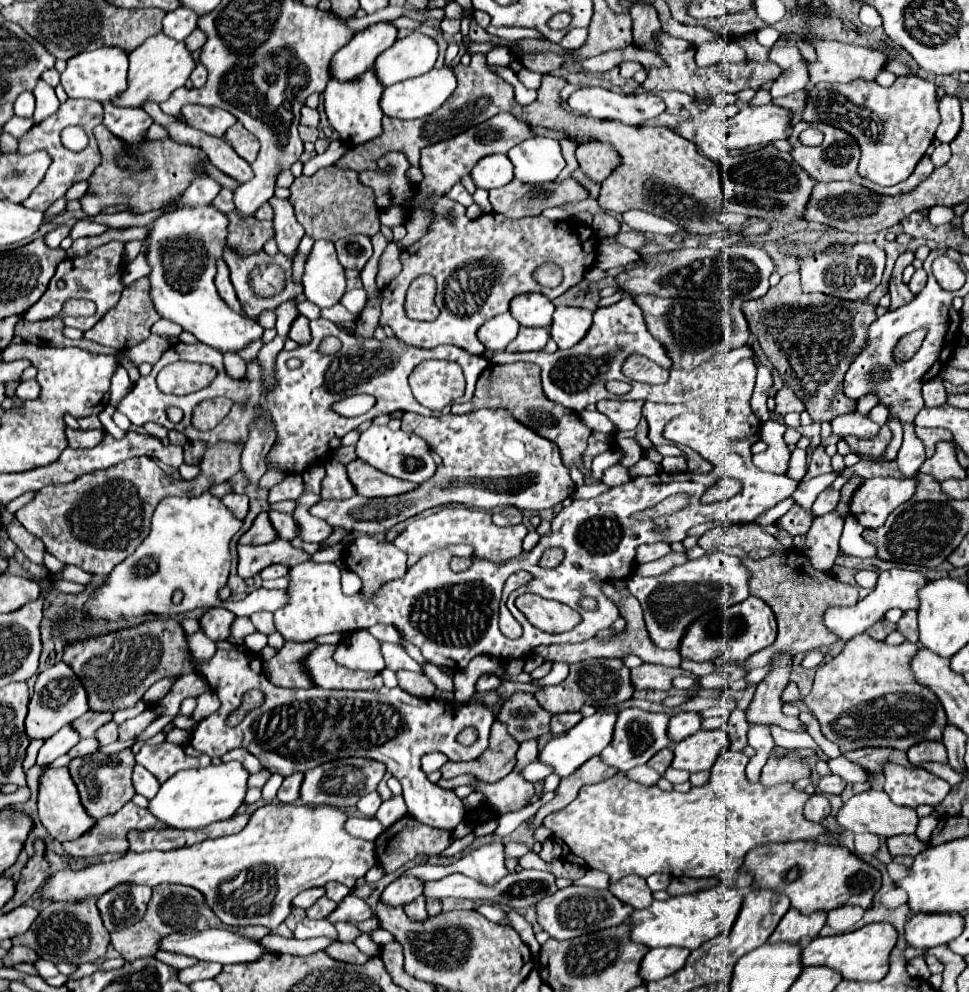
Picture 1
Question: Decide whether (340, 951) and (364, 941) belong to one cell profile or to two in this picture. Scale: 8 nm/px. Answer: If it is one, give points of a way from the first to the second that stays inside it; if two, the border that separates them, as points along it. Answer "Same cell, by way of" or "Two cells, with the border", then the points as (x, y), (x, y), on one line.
Two cells, with the border (353, 942), (354, 945), (356, 945), (356, 947), (358, 947), (358, 949), (360, 949), (362, 953), (368, 955), (370, 959)

